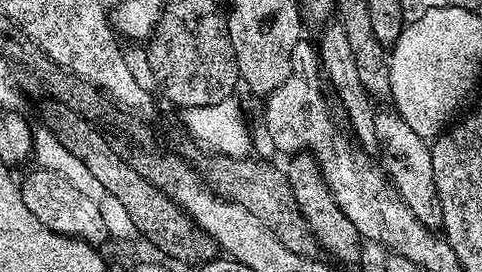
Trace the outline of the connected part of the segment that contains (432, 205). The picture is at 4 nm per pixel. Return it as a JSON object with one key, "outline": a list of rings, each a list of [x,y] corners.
{"outline":[[[378,110],[375,115],[375,137],[379,141],[379,163],[388,182],[397,190],[402,201],[415,213],[424,227],[437,229],[443,221],[443,209],[439,205],[439,193],[435,189],[435,168],[431,166],[432,146],[396,110]]]}

